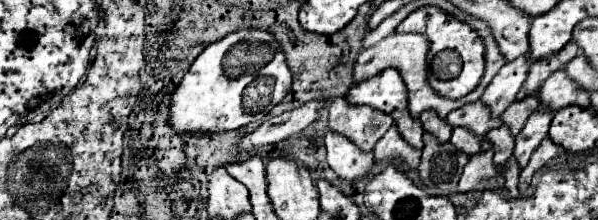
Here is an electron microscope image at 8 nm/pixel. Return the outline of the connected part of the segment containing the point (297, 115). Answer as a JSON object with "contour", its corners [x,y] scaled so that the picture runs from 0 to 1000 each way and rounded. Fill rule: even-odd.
{"contour":[[[520,459],[520,468],[510,468],[490,505],[480,505],[473,523],[446,541],[423,605],[413,605],[403,623],[403,641],[396,659],[400,686],[460,659],[460,650],[470,650],[493,605],[503,605],[517,559],[527,550],[530,495],[533,495],[533,459]]]}

